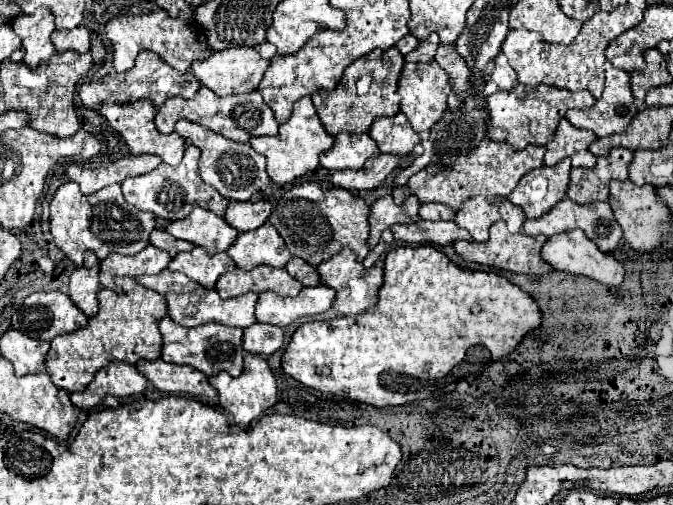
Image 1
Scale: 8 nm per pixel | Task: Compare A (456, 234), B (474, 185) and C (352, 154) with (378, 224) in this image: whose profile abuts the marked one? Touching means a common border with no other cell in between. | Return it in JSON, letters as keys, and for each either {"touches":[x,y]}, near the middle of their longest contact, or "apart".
{"A":{"touches":[405,224]},"B":{"touches":[405,199]},"C":"apart"}

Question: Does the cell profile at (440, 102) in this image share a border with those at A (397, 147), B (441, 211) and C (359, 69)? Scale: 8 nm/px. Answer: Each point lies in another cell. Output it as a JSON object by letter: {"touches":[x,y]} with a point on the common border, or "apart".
{"A":{"touches":[408,121]},"B":"apart","C":{"touches":[397,86]}}

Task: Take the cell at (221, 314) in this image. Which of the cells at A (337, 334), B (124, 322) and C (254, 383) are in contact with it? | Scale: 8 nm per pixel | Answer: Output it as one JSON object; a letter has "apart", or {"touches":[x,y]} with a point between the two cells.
{"A":"apart","B":{"touches":[154,291]},"C":"apart"}

